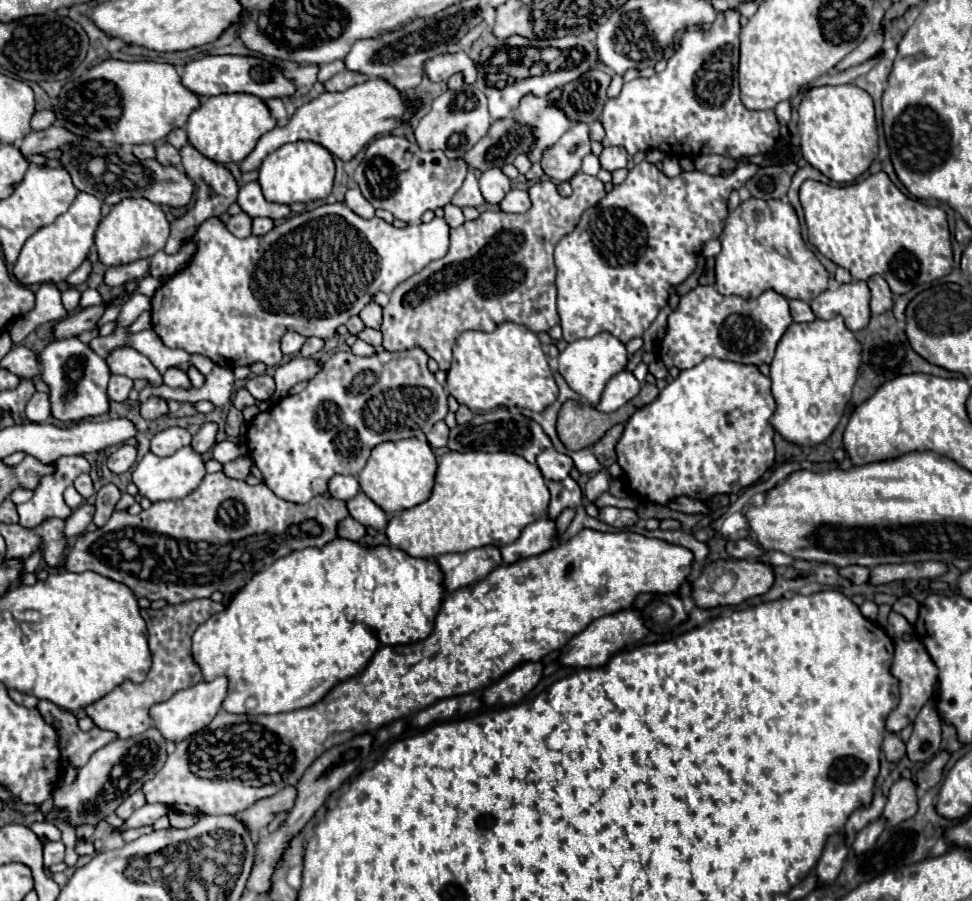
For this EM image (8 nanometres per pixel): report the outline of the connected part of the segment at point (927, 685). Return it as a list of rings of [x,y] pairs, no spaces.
[[[896,640],[896,650],[894,650],[894,664],[892,664],[892,674],[900,680],[900,704],[898,708],[886,718],[886,730],[892,734],[898,734],[906,726],[910,726],[920,712],[920,708],[928,702],[932,696],[932,686],[938,678],[938,668],[928,656],[924,644],[920,640]]]

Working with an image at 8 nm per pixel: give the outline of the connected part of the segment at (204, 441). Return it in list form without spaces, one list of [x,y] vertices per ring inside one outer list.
[[[216,422],[202,424],[198,434],[192,440],[192,446],[196,448],[196,452],[208,452],[216,444],[216,434],[218,434],[218,424]]]

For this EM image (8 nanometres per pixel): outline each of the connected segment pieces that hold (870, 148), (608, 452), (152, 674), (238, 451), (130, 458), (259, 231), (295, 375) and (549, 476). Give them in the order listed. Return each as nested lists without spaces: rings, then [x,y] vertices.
[[[854,84],[812,88],[798,108],[798,132],[804,158],[834,182],[848,184],[862,176],[878,156],[878,130],[874,104],[868,92]]]
[[[616,424],[614,428],[610,428],[610,430],[602,436],[602,440],[598,440],[598,442],[594,444],[594,454],[596,454],[596,458],[600,460],[602,466],[610,468],[610,466],[616,462],[616,452],[614,452],[614,448],[616,448],[622,432],[624,432],[624,424]]]
[[[210,598],[168,604],[160,610],[152,610],[152,608],[142,610],[142,618],[148,624],[148,646],[152,650],[152,668],[142,684],[122,682],[106,698],[98,700],[96,704],[86,706],[84,708],[86,716],[94,722],[94,726],[100,730],[114,732],[116,738],[120,738],[120,740],[128,740],[128,738],[134,738],[134,736],[146,732],[152,726],[152,720],[148,720],[148,708],[152,704],[166,702],[178,690],[190,688],[202,680],[200,668],[192,662],[192,656],[190,656],[192,634],[202,622],[206,622],[210,616],[214,616],[222,610],[224,610],[224,606]]]
[[[230,440],[218,442],[218,444],[214,446],[214,450],[212,450],[212,456],[214,456],[218,462],[222,462],[222,464],[226,464],[226,462],[230,462],[230,460],[236,460],[236,458],[240,458],[240,456],[244,456],[244,454],[246,454],[246,448],[244,448],[242,444],[238,444],[238,442],[230,442]]]
[[[122,444],[110,458],[108,458],[108,468],[116,474],[126,472],[132,464],[136,462],[136,446]]]
[[[254,218],[252,220],[252,234],[262,236],[274,228],[274,222],[270,218]]]
[[[292,358],[288,364],[278,366],[274,374],[276,392],[272,396],[272,402],[284,398],[296,382],[312,380],[320,372],[320,368],[322,368],[322,360],[318,358]]]
[[[554,448],[542,450],[536,456],[536,464],[538,464],[538,468],[546,480],[564,480],[570,474],[570,470],[574,468],[572,458],[556,452]]]

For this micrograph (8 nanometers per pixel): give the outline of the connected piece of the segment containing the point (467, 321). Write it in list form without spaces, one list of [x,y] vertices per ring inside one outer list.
[[[578,172],[572,178],[574,194],[562,198],[550,180],[534,182],[528,190],[532,208],[526,214],[506,214],[506,212],[482,212],[478,220],[464,222],[450,230],[450,250],[444,258],[430,262],[420,272],[404,280],[392,294],[388,306],[384,306],[382,320],[382,346],[390,352],[404,352],[410,348],[422,348],[430,358],[434,358],[440,370],[448,372],[452,362],[452,346],[464,330],[492,332],[500,322],[516,322],[532,332],[548,332],[560,322],[556,312],[556,268],[554,268],[554,246],[566,234],[570,234],[582,212],[594,206],[604,196],[604,184],[596,176]]]

